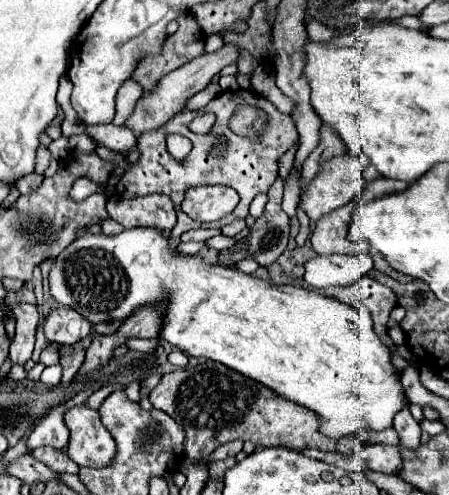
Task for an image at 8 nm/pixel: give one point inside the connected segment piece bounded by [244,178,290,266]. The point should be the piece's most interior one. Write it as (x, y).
(268, 238)

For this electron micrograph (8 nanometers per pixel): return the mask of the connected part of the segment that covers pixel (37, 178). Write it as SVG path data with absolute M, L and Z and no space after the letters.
M28 174L16 182L16 188L20 190L20 194L28 194L28 192L34 192L34 188L42 184L42 180L44 180L44 176L40 176L40 174Z

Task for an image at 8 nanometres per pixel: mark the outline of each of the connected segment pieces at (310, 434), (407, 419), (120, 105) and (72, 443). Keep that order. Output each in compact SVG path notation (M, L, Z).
M214 360L164 374L160 384L150 392L150 402L184 428L184 448L190 460L204 460L214 448L230 440L248 440L256 446L284 446L290 450L338 450L336 440L328 440L320 432L320 418L314 412L300 408L300 404L290 404L290 400L276 396L276 392L264 388L260 382Z
M404 404L404 408L396 414L394 428L396 428L398 436L400 436L400 442L406 448L416 448L420 444L420 426L410 414L410 404Z
M126 80L122 84L122 88L118 90L118 96L116 96L116 116L114 116L114 124L124 124L126 118L132 114L132 108L136 106L136 100L142 96L142 88L140 84L136 84L134 80Z
M76 404L64 414L64 424L70 430L68 456L78 466L100 468L112 462L116 444L112 434L100 424L100 414L86 404Z

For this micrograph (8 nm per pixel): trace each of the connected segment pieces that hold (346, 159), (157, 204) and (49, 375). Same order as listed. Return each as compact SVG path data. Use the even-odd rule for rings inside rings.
M344 154L344 156L338 156L334 160L328 160L324 164L324 170L310 182L308 190L306 190L306 196L304 196L304 204L302 208L306 210L306 214L310 216L312 222L316 222L320 216L348 204L350 200L356 198L356 194L364 188L364 168L368 166L368 158L366 156L352 156L352 154Z
M148 194L142 198L112 198L106 204L108 216L122 228L154 226L160 230L172 230L176 224L176 212L172 200L164 194Z
M56 364L56 366L48 366L48 368L44 368L40 380L42 380L44 384L48 384L48 388L54 388L56 384L60 384L60 378L62 378L62 366Z

